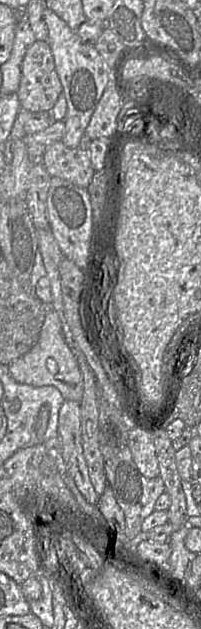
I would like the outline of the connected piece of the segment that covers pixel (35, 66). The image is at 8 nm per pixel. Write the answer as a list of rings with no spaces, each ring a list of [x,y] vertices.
[[[46,40],[35,41],[26,50],[16,92],[21,110],[49,112],[62,93],[51,47]]]

